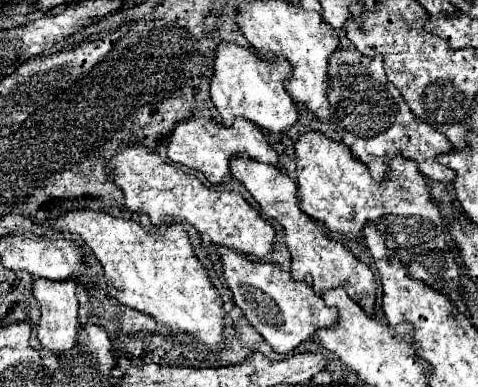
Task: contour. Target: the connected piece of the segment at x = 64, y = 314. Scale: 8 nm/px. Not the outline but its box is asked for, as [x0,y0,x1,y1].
[33,279,79,353]

